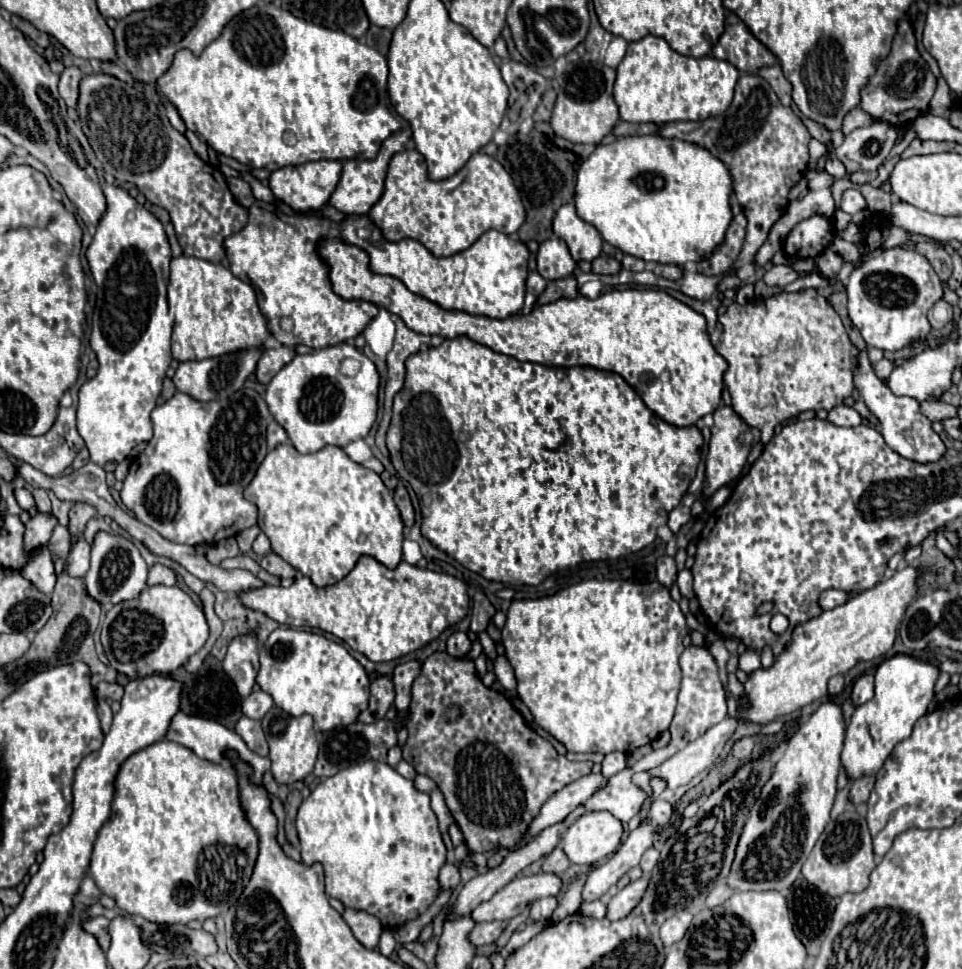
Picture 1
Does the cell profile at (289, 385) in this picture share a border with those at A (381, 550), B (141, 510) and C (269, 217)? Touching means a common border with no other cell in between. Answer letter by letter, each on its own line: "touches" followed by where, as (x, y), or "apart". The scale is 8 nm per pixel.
A: touches (316, 450)
B: touches (267, 405)
C: touches (333, 345)

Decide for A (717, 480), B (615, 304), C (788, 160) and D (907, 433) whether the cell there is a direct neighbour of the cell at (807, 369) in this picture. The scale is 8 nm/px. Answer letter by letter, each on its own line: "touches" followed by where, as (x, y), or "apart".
A: touches (746, 422)
B: touches (726, 365)
C: apart
D: touches (856, 367)

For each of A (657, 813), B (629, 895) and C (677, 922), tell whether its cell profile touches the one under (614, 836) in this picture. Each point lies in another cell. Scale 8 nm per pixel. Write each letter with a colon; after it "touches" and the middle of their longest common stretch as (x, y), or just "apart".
A: apart
B: apart
C: apart

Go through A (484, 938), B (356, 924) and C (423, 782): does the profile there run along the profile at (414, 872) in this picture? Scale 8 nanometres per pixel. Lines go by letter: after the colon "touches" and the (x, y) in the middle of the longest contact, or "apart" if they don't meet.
A: apart
B: touches (367, 912)
C: touches (417, 788)

